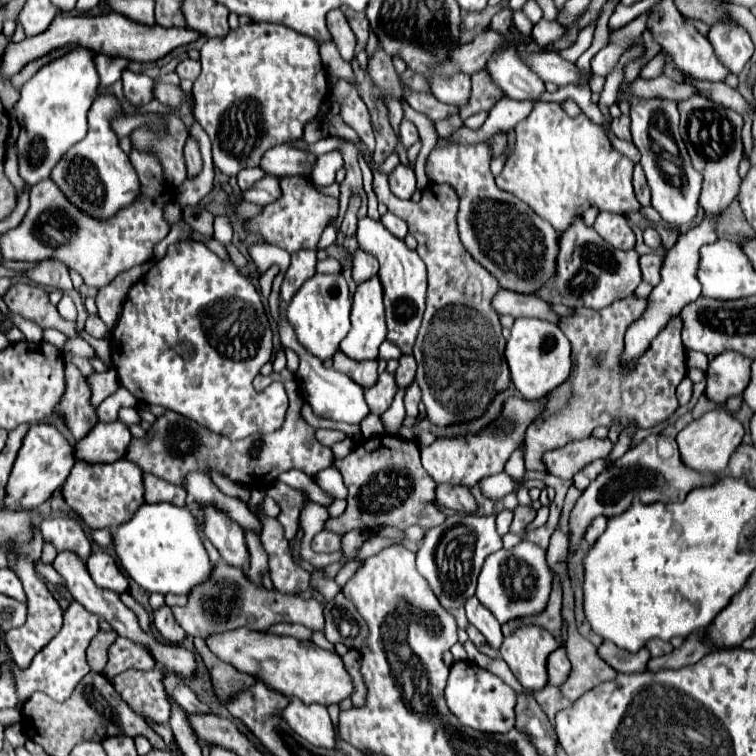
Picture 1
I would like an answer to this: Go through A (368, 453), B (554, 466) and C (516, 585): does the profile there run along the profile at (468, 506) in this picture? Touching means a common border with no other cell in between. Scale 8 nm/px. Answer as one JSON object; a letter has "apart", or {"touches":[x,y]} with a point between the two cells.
{"A":{"touches":[434,496]},"B":"apart","C":"apart"}

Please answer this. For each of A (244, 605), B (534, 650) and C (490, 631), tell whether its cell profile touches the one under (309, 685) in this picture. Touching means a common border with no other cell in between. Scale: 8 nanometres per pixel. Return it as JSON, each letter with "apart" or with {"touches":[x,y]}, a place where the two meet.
{"A":{"touches":[236,629]},"B":"apart","C":"apart"}

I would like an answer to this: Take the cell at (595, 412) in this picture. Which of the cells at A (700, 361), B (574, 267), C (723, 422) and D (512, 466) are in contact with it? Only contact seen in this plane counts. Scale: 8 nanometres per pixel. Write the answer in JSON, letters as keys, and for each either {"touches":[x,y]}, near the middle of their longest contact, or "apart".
{"A":{"touches":[686,358]},"B":{"touches":[604,306]},"C":"apart","D":{"touches":[523,458]}}

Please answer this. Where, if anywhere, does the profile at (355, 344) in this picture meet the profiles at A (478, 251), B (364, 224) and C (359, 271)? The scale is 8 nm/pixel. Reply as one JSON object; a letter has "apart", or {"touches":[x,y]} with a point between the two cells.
{"A":"apart","B":{"touches":[383,304]},"C":{"touches":[367,279]}}

